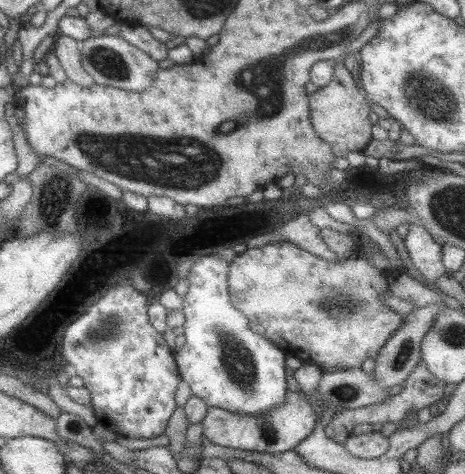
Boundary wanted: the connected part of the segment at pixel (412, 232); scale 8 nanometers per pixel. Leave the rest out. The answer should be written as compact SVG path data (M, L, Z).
M410 224L403 242L412 259L412 265L419 271L424 284L432 283L436 286L440 277L447 273L442 259L443 245L438 244L426 228Z

